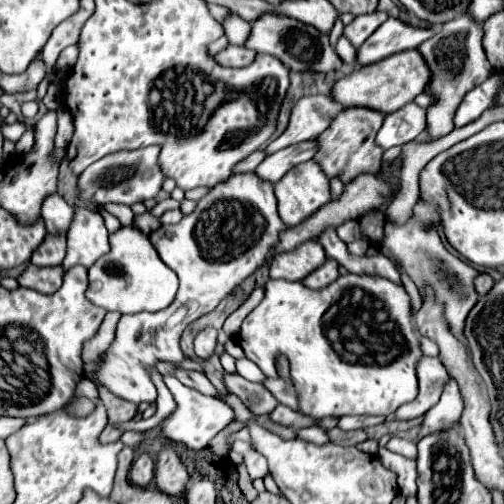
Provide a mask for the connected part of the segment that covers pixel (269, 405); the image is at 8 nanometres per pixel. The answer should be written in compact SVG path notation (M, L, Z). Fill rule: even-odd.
M237 373L225 375L225 387L229 393L237 395L253 415L269 415L277 407L277 399L273 399L263 385L251 383Z

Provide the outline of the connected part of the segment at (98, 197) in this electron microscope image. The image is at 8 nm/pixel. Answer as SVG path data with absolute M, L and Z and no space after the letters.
M149 145L145 149L133 149L133 151L117 151L109 157L99 159L97 163L89 165L77 181L77 187L81 191L81 197L87 201L93 201L97 205L105 203L125 203L133 205L137 201L147 201L153 199L163 185L163 171L159 167L159 151L161 147Z

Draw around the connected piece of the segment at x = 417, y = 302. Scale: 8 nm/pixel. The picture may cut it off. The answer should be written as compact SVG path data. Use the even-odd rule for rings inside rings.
M401 273L401 279L403 279L403 285L405 285L405 291L407 291L409 297L411 297L411 309L413 309L413 313L417 313L417 311L421 309L421 295L419 295L417 287L413 285L413 281L411 281L407 275Z

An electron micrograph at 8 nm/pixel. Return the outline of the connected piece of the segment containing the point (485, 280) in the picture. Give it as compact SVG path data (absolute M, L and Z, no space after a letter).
M479 273L477 279L475 279L475 289L477 289L479 295L485 295L493 287L493 283L495 281L493 281L493 277L489 273Z

